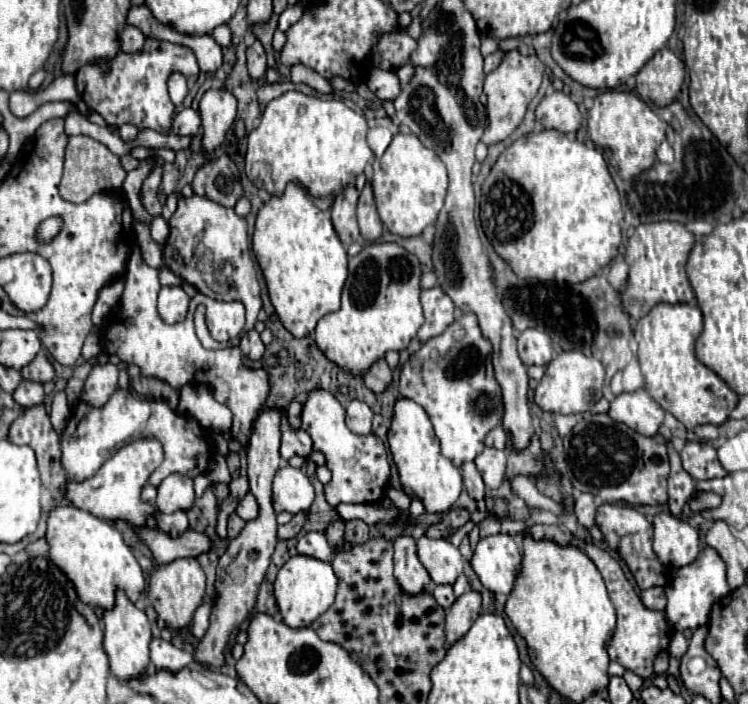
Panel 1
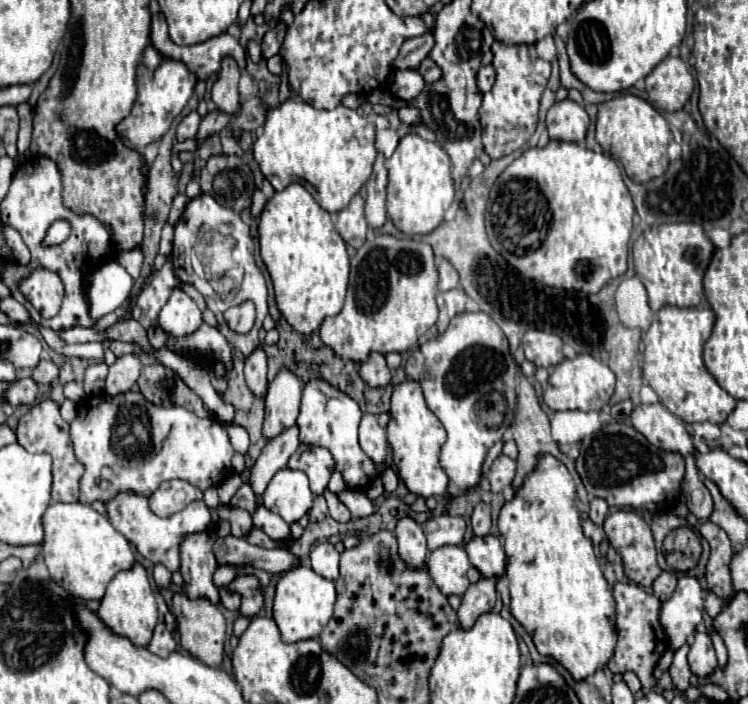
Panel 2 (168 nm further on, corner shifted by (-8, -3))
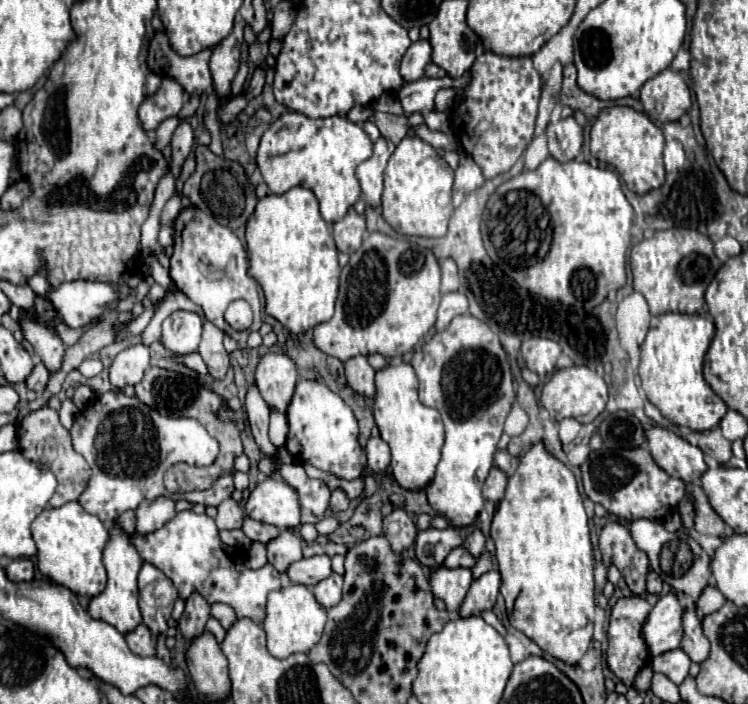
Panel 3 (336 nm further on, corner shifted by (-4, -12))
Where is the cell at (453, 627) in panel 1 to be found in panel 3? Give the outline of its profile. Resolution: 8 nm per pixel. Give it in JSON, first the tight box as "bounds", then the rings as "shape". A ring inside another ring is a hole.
{"bounds":[458,444,596,666],"shape":[[[534,444],[522,458],[520,458],[520,464],[514,472],[514,476],[508,480],[508,488],[506,488],[506,494],[504,498],[498,502],[496,506],[496,514],[494,514],[494,520],[492,520],[492,540],[496,544],[496,556],[498,556],[498,562],[500,562],[500,574],[498,572],[486,572],[482,574],[478,580],[472,582],[464,602],[460,604],[460,610],[458,610],[458,616],[460,618],[470,618],[470,616],[476,616],[484,610],[492,610],[494,604],[496,604],[496,598],[498,598],[498,588],[502,592],[502,596],[506,598],[506,612],[508,612],[508,620],[510,624],[520,630],[522,634],[526,634],[532,642],[536,642],[542,650],[546,650],[550,656],[570,664],[570,666],[576,666],[580,662],[580,658],[588,652],[588,648],[592,646],[592,640],[594,640],[594,618],[596,618],[596,600],[594,600],[594,556],[592,556],[592,544],[590,544],[590,532],[588,532],[588,516],[586,516],[586,510],[584,510],[584,502],[580,498],[580,492],[576,488],[576,480],[574,480],[574,474],[560,462],[556,460],[552,454],[546,452],[544,444]],[[500,576],[502,576],[502,586],[500,586]],[[514,588],[520,588],[518,596],[514,598]]]}

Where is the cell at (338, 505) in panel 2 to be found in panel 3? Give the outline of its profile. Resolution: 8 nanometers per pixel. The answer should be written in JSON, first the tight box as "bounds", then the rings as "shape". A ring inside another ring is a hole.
{"bounds":[330,490,350,514],"shape":[[[334,490],[332,496],[330,496],[330,508],[332,508],[332,512],[334,512],[334,514],[336,514],[336,512],[342,512],[342,510],[346,510],[348,506],[350,506],[350,502],[348,502],[346,494],[344,494],[342,490]]]}

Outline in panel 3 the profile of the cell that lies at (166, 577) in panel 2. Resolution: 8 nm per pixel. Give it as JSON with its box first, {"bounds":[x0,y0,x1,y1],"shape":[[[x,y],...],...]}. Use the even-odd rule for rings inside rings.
{"bounds":[138,564,178,636],"shape":[[[144,564],[138,576],[138,588],[140,588],[140,610],[144,624],[152,630],[154,636],[166,632],[168,618],[172,614],[172,606],[178,598],[178,592],[156,566]]]}

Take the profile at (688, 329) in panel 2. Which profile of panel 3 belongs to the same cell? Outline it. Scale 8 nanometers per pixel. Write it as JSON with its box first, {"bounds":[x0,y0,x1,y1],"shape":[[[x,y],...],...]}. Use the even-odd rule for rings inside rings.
{"bounds":[640,314,728,432],"shape":[[[662,314],[650,322],[648,336],[640,346],[640,380],[648,400],[676,426],[696,432],[712,430],[728,412],[726,404],[702,378],[702,360],[714,336],[714,322],[700,314]]]}

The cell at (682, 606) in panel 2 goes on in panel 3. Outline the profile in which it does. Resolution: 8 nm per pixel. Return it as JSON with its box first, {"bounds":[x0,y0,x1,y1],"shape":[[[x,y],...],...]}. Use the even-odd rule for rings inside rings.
{"bounds":[644,592,684,656],"shape":[[[668,592],[656,602],[644,624],[644,640],[648,640],[652,656],[676,650],[680,646],[684,636],[682,616],[684,616],[684,606],[680,604],[674,592]]]}

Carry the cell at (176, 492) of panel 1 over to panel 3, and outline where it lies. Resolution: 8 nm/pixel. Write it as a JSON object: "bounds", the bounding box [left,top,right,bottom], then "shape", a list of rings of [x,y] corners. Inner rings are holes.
{"bounds":[136,496,176,534],"shape":[[[160,496],[154,500],[140,502],[140,508],[136,508],[136,532],[148,534],[164,524],[168,524],[176,516],[176,502],[168,496]]]}

